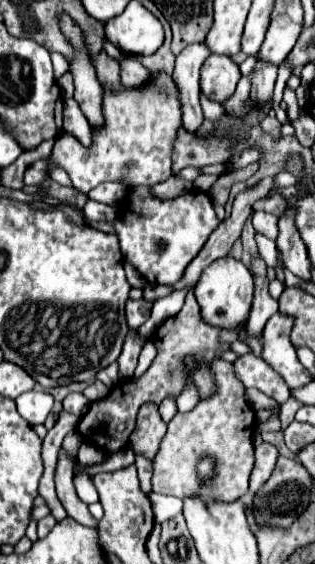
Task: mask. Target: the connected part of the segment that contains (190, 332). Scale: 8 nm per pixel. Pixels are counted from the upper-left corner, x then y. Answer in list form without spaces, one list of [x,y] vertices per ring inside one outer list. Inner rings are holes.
[[[193,292],[187,294],[185,304],[179,310],[179,314],[165,320],[153,332],[153,342],[155,342],[155,348],[157,348],[157,356],[151,362],[149,370],[139,380],[127,380],[127,382],[113,386],[113,390],[109,392],[109,396],[105,400],[91,404],[89,412],[83,416],[83,420],[77,426],[83,440],[87,440],[87,442],[103,448],[105,452],[113,454],[113,452],[127,446],[129,436],[135,428],[137,410],[143,402],[161,404],[161,400],[169,394],[179,396],[181,388],[189,380],[193,380],[197,384],[201,398],[207,398],[215,392],[215,384],[213,384],[213,378],[211,378],[213,374],[209,372],[209,368],[205,364],[209,364],[207,360],[213,358],[215,354],[219,354],[221,348],[229,350],[229,344],[221,346],[219,344],[219,330],[201,320],[200,307]],[[119,386],[121,386],[121,390],[119,390]]]

